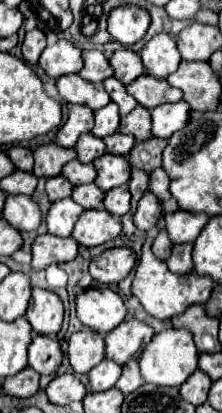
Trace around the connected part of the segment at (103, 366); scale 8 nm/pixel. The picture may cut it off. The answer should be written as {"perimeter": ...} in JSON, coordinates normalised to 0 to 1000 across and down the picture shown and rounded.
{"perimeter":[[[459,874],[450,884],[432,884],[405,903],[396,903],[396,918],[405,918],[405,942],[414,947],[486,947],[514,937],[514,927],[532,923],[541,913],[541,884],[523,884],[514,874]]]}

